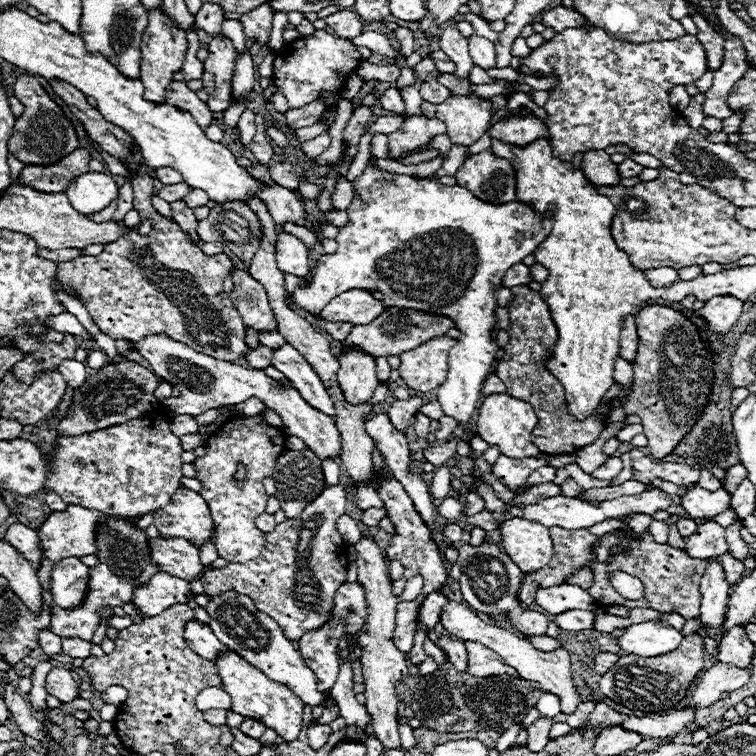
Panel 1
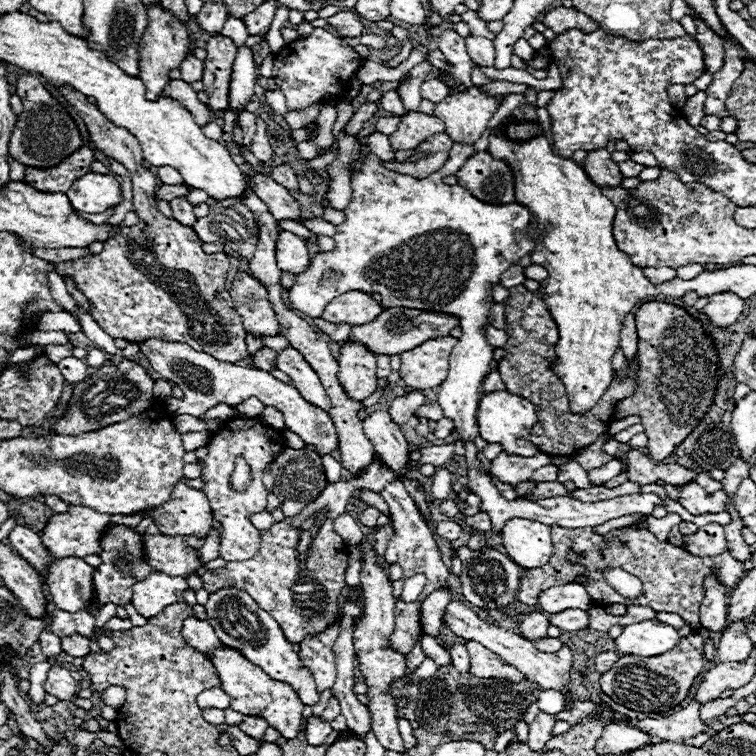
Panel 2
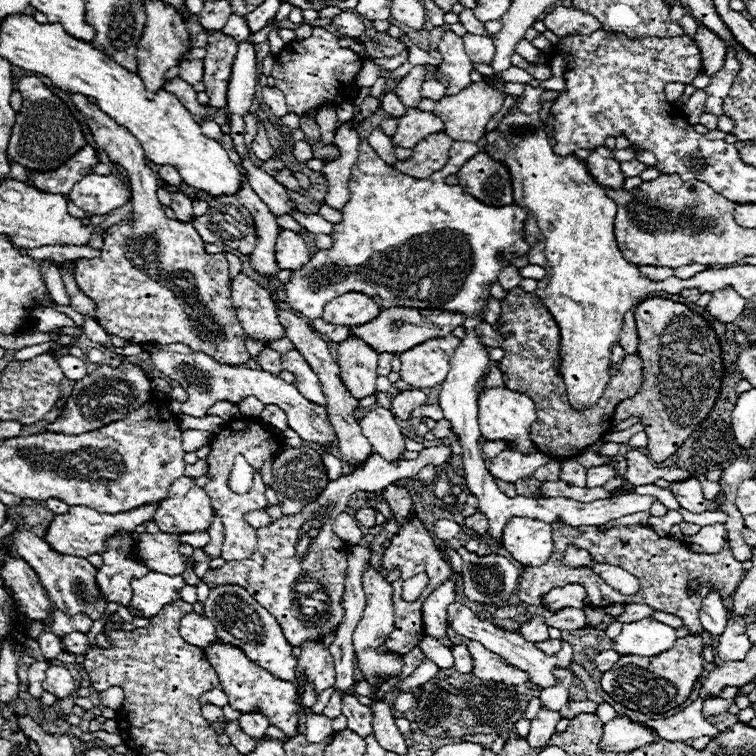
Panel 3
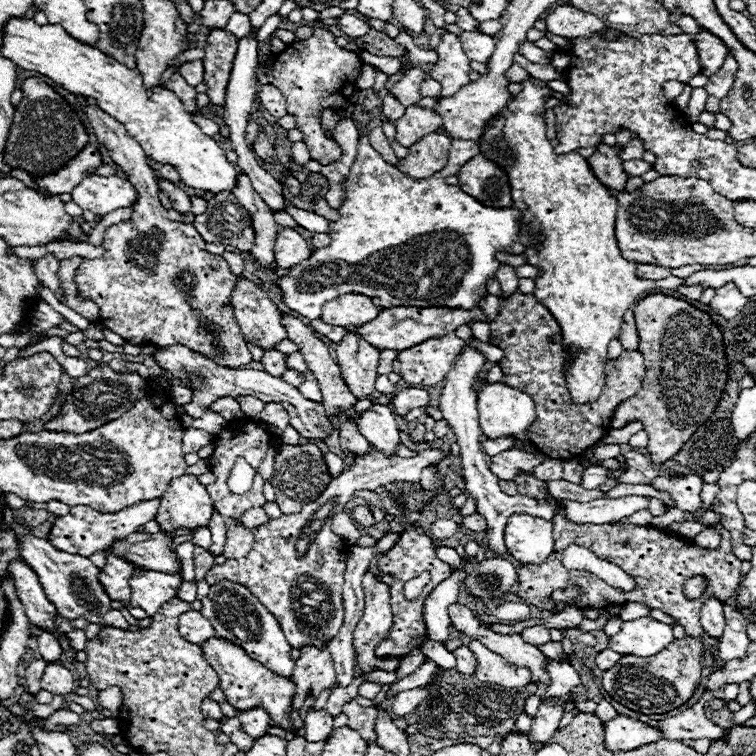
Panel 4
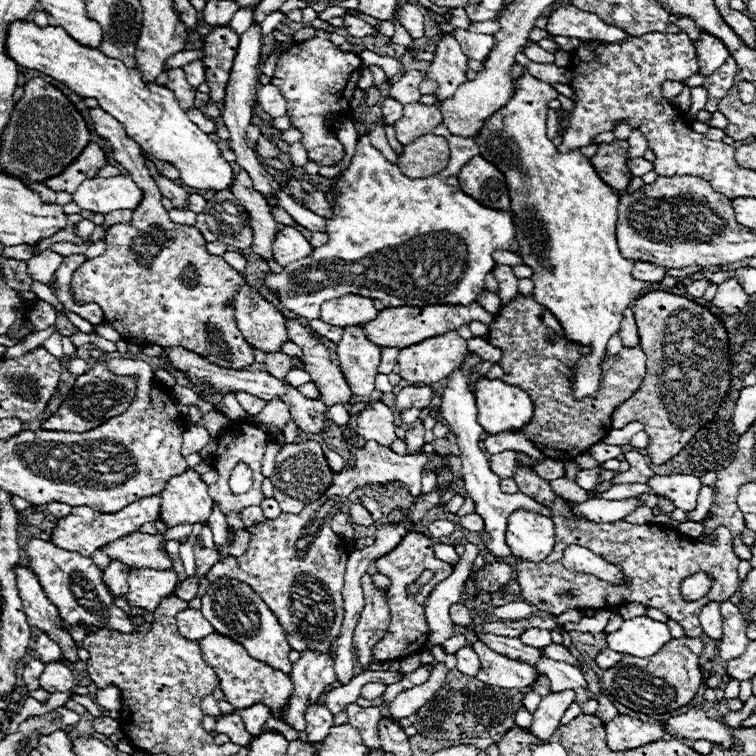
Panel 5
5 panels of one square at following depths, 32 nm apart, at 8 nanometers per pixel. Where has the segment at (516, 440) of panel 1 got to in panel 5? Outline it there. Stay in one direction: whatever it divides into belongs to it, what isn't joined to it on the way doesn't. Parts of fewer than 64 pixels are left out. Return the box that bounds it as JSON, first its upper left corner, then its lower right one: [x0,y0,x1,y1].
[474,376,534,434]

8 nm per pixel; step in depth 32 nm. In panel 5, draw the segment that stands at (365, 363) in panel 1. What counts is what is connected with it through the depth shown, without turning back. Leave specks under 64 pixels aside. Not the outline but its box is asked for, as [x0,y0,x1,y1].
[336,326,380,396]

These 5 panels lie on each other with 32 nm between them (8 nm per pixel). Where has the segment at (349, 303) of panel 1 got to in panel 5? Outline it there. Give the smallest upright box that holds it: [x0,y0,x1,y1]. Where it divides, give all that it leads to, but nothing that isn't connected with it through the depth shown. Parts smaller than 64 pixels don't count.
[320,294,378,326]

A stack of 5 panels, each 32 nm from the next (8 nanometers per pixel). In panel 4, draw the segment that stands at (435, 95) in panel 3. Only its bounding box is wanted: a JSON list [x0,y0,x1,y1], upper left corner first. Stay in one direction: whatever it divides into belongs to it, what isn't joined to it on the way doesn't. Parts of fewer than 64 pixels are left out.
[420,78,442,98]

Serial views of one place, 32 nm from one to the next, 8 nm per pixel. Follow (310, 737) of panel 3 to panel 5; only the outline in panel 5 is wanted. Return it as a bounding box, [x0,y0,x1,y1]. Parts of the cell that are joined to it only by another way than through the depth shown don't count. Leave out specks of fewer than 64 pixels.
[306,704,334,742]

